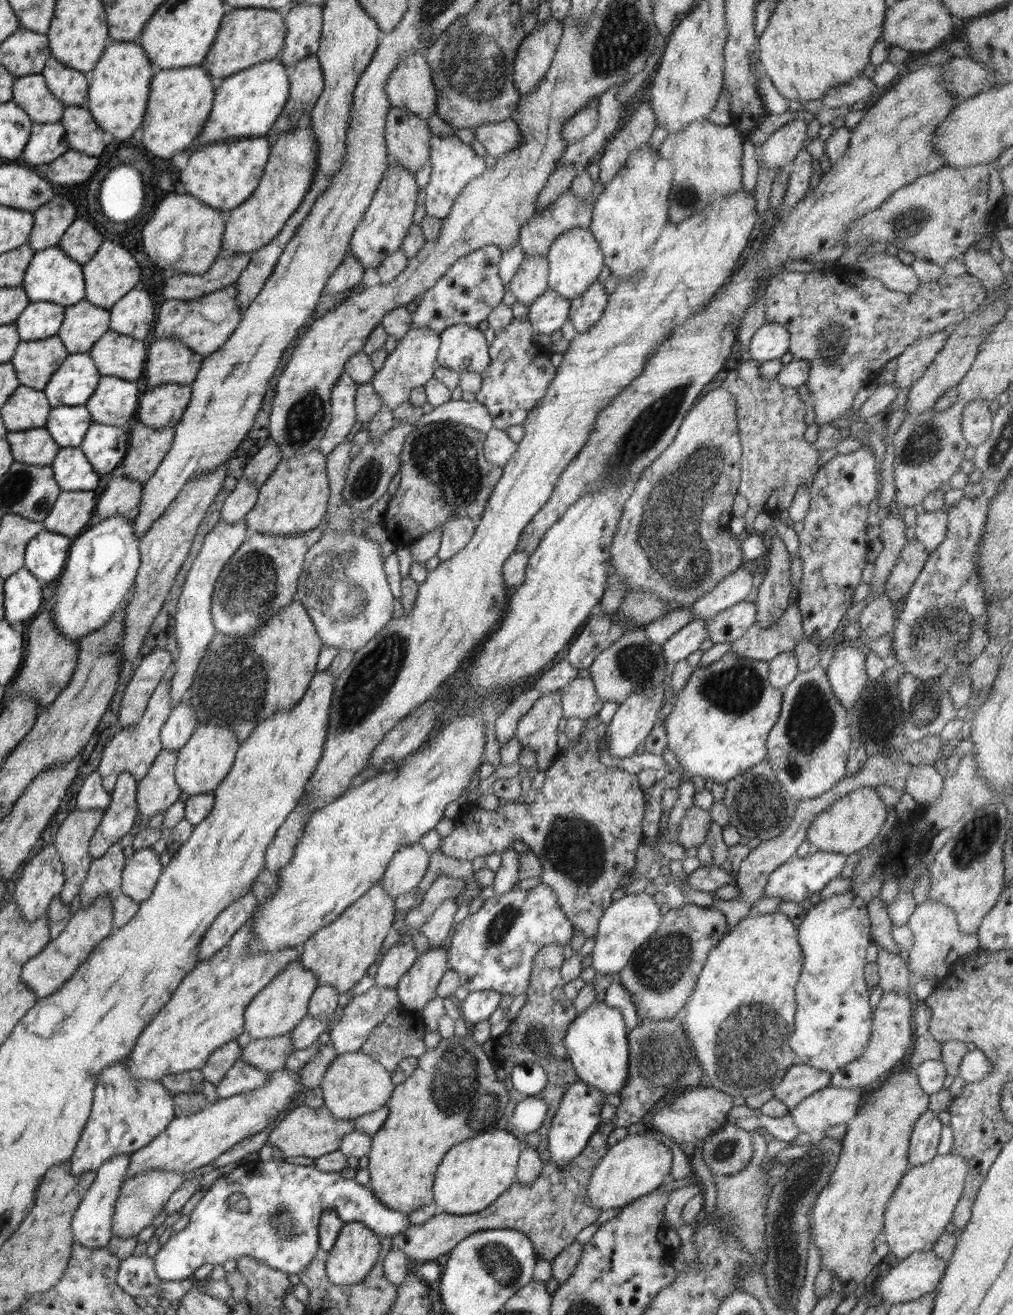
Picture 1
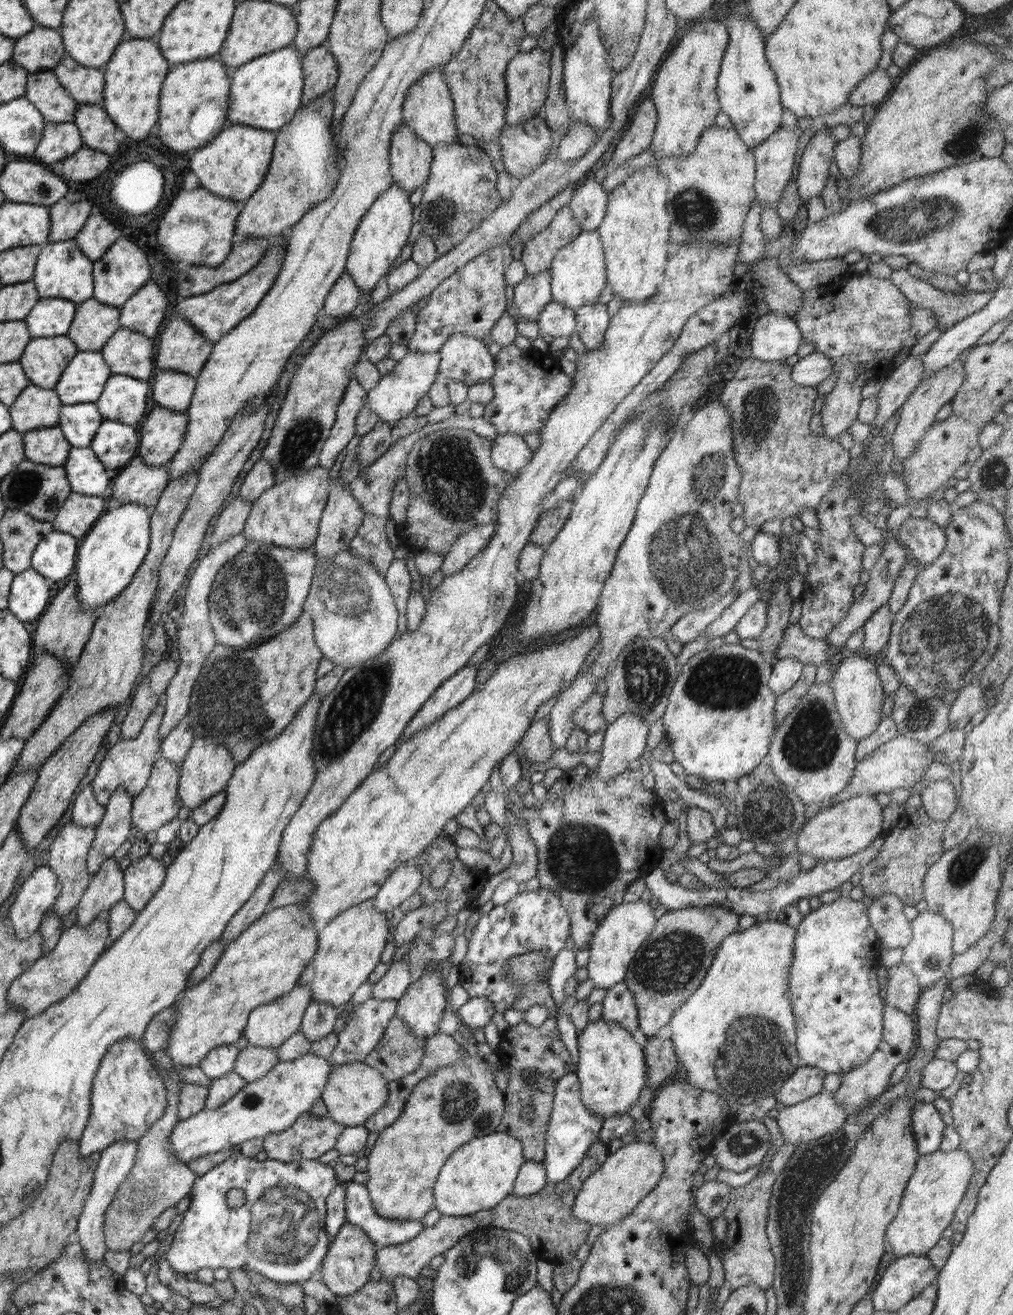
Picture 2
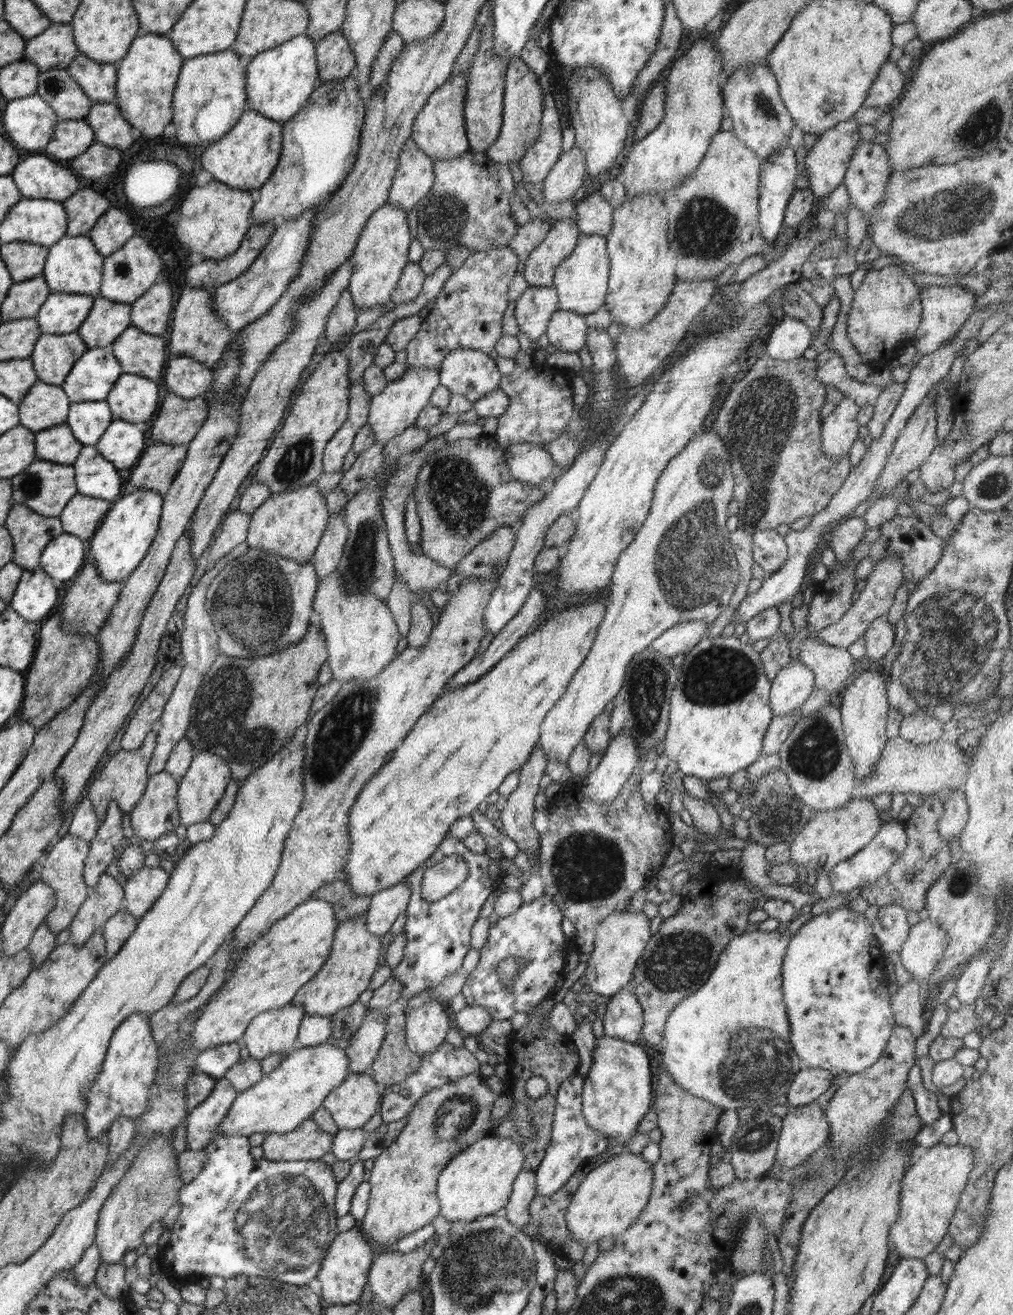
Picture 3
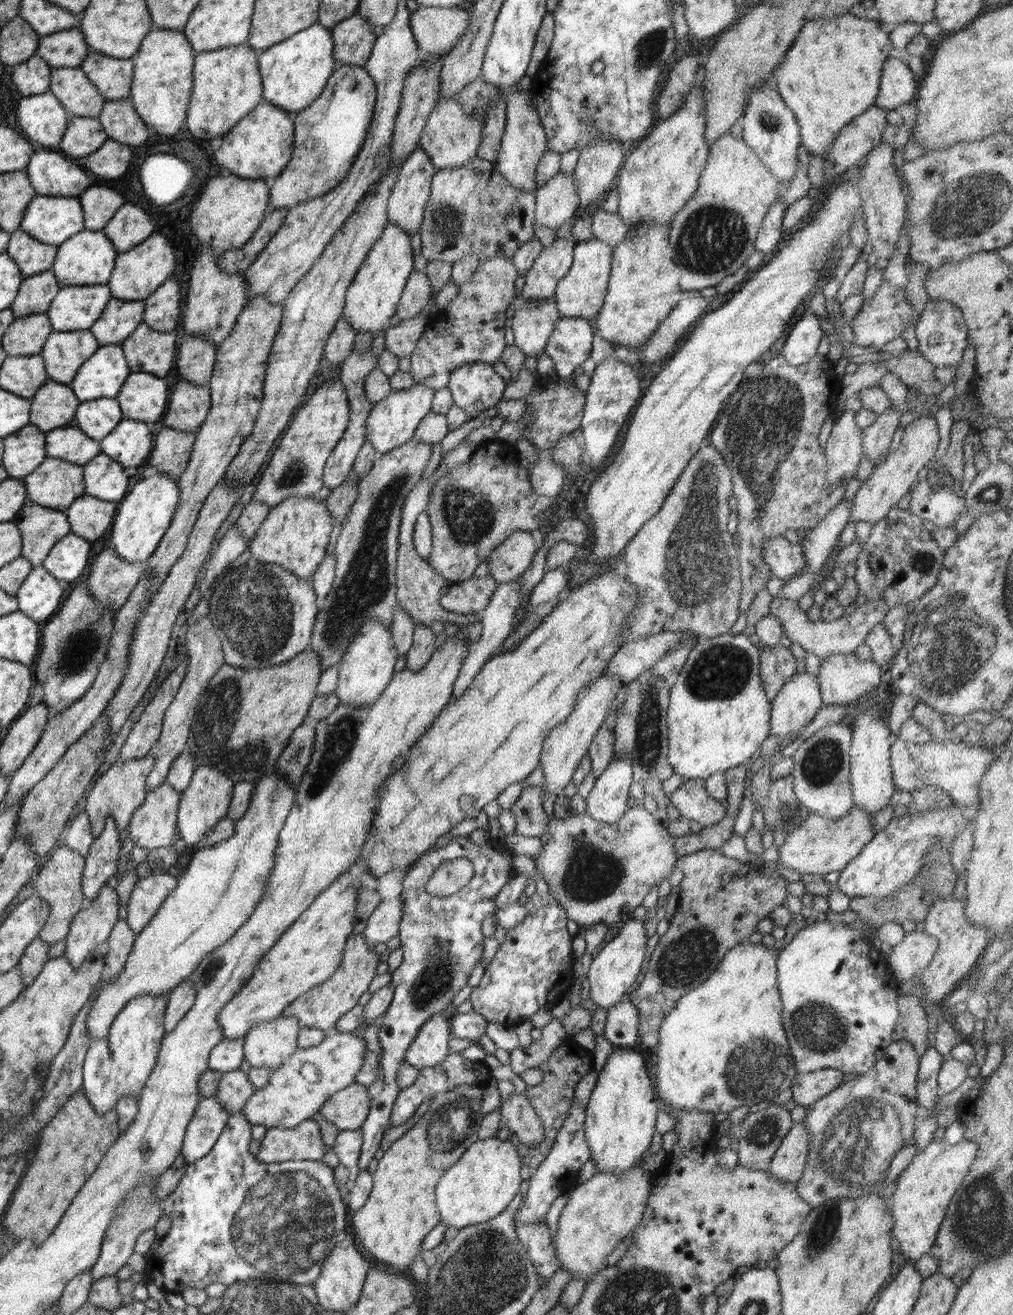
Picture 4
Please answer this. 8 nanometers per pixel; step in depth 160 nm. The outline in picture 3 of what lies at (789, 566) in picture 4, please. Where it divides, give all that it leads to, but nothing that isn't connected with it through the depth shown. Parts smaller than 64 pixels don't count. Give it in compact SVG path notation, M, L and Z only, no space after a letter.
M776 529L758 531L753 534L753 559L766 574L778 572L787 560L788 547Z

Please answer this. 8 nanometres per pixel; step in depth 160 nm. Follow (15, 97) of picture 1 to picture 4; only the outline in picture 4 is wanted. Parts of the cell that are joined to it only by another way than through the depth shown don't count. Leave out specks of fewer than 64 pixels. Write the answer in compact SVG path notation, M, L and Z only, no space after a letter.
M80 66L74 68L52 67L49 91L62 103L62 106L64 106L70 116L97 118L102 110L103 104L106 102L105 98L90 82L90 79Z

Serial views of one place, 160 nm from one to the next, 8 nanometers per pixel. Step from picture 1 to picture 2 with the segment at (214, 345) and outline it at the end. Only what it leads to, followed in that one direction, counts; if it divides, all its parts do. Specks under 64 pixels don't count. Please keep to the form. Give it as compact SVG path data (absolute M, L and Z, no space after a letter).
M283 233L284 237L279 237L276 243L273 243L262 260L246 275L240 276L237 280L225 283L214 288L211 292L191 297L179 299L174 306L173 313L181 314L208 342L216 342L227 332L230 332L243 318L250 316L251 312L257 307L257 304L270 291L279 268L282 266L285 252L287 249L288 234Z

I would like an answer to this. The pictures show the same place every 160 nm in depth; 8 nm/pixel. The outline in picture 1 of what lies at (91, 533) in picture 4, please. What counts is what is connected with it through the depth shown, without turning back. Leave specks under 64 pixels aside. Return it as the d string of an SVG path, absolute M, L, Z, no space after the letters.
M61 490L48 516L43 520L46 530L67 536L78 537L93 515L96 494L94 491Z

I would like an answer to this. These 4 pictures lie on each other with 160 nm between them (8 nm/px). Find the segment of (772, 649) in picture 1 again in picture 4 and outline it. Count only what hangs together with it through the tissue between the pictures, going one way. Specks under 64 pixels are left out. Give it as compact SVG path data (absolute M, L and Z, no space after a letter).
M834 654L826 660L821 660L817 682L821 691L822 702L828 706L848 705L859 702L862 698L887 682L887 678L880 672L880 666L873 661L860 661L853 654Z

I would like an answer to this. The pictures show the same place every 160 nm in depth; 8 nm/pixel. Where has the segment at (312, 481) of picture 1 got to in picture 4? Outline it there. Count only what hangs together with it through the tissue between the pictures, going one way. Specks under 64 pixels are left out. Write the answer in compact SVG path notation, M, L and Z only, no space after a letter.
M293 496L269 508L264 522L256 530L249 550L264 563L276 563L299 579L310 580L327 553L332 520L326 503L318 497Z

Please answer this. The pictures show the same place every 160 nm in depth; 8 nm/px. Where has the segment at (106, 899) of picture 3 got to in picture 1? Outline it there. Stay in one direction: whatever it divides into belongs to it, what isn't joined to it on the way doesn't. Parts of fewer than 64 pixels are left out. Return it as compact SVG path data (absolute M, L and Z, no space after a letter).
M120 842L111 844L104 855L91 859L79 893L81 906L87 907L98 896L114 896L121 888L121 872L125 865Z

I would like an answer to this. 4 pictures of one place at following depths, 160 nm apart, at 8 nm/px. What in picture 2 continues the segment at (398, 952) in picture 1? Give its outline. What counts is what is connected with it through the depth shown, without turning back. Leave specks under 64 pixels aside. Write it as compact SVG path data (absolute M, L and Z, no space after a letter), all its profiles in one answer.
M400 959L391 963L378 982L373 985L372 996L380 1000L395 1000L404 996L407 988L411 986L411 968L406 959Z

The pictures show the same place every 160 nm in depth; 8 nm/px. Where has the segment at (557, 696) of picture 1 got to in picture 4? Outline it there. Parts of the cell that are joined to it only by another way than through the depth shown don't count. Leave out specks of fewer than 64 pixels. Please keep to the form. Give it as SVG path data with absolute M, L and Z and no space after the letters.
M527 786L521 790L520 798L512 805L515 816L515 833L527 837L539 837L548 828L550 817L544 811L542 790L539 786Z

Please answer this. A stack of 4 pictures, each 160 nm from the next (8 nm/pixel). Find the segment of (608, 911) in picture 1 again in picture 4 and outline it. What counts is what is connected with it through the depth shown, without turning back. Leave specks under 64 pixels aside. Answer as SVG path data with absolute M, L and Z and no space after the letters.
M632 918L618 925L608 940L595 952L586 976L590 983L590 999L599 1006L598 1008L608 1010L617 1005L620 998L626 994L626 990L636 982L644 962L646 942L643 920Z

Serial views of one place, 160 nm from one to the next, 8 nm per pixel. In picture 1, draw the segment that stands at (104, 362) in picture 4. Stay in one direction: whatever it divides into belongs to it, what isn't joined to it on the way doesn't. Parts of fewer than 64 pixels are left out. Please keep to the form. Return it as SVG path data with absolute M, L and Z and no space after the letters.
M89 353L68 355L43 388L50 406L85 405L101 374Z

